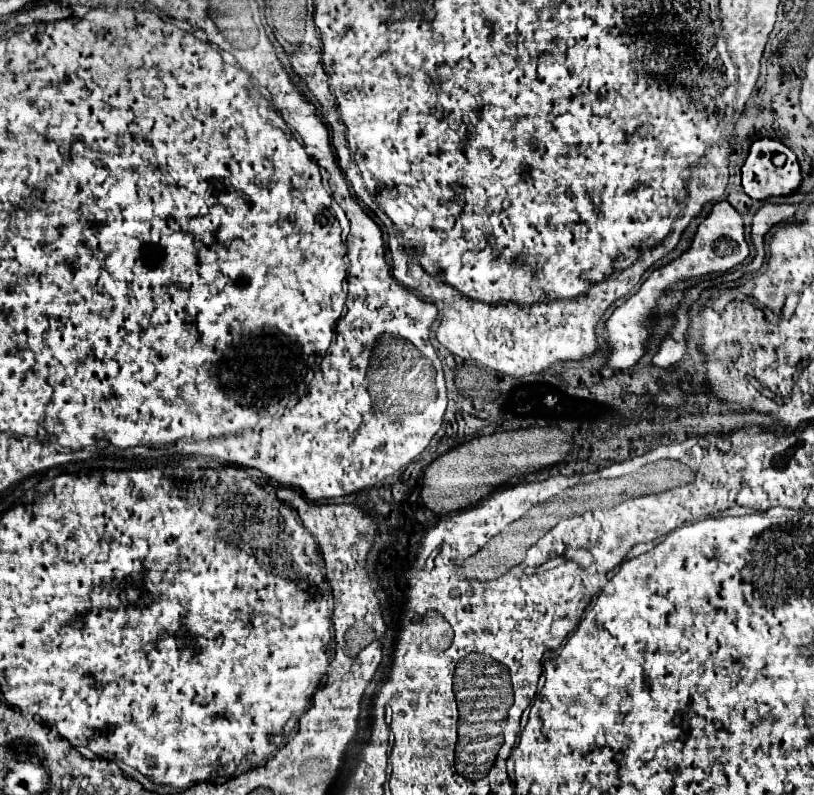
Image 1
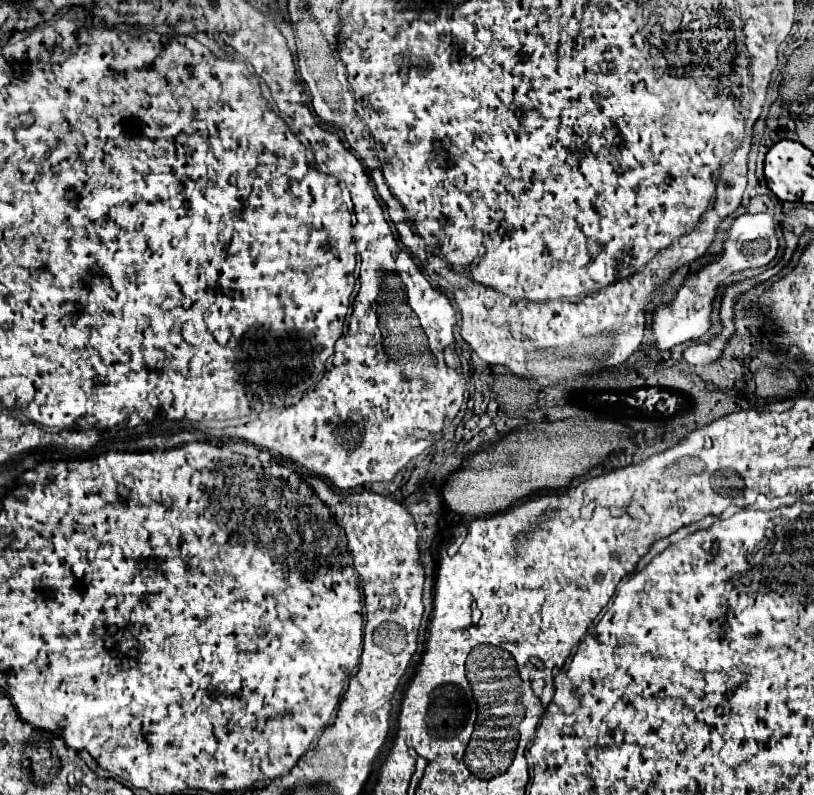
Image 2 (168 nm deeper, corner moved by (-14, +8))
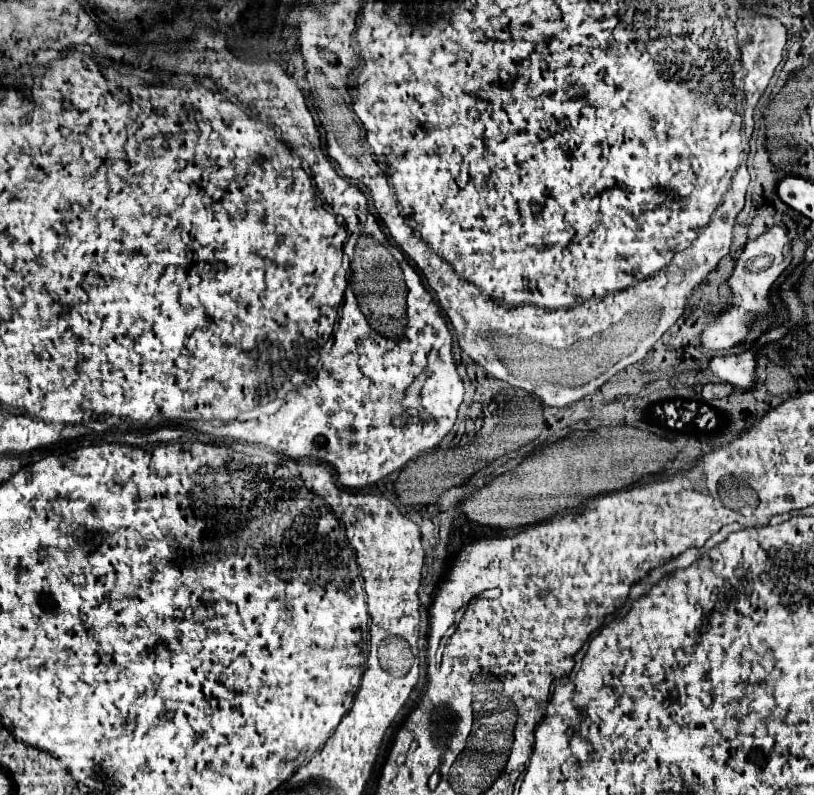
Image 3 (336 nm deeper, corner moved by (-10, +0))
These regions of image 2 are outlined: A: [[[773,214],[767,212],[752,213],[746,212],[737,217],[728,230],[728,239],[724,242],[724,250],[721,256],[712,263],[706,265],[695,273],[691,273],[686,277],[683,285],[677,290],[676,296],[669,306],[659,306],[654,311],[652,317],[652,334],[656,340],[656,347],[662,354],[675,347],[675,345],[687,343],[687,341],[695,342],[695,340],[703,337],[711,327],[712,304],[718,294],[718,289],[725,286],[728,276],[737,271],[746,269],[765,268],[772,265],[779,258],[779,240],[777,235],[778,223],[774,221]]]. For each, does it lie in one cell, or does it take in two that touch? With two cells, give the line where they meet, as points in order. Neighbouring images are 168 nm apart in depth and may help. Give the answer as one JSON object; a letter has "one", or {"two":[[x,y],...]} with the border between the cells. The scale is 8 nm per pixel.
{"A":"one"}

